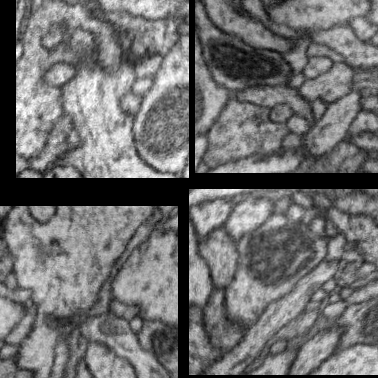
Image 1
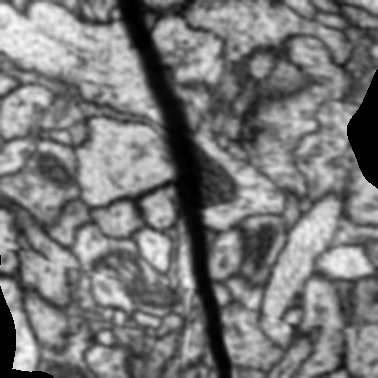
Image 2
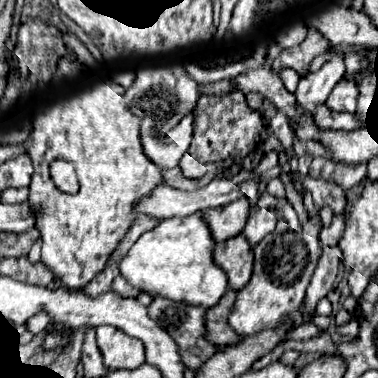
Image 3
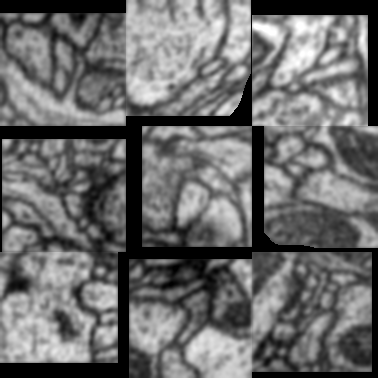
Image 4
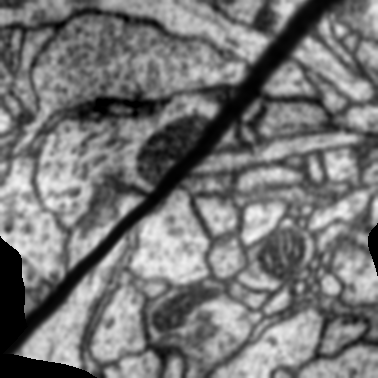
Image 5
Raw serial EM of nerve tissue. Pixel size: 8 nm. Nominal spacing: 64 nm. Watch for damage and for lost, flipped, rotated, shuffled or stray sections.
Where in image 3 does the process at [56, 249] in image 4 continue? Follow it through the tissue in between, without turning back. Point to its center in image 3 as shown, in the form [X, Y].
[290, 78]

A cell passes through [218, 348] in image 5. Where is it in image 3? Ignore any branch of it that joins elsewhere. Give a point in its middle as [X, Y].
[183, 323]

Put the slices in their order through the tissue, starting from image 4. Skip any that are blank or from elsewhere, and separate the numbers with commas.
4, 3, 1, 2, 5

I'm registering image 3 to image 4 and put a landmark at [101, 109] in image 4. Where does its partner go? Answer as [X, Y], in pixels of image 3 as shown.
[42, 316]

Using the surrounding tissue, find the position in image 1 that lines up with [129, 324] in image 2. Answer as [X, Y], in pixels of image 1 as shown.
[334, 275]

